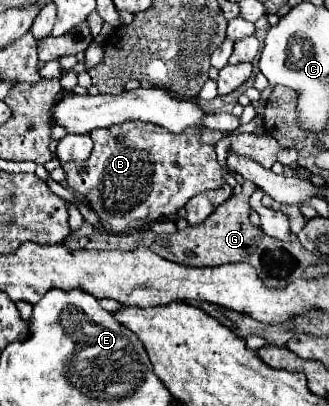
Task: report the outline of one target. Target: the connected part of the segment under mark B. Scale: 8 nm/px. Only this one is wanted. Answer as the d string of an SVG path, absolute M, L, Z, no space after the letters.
M125 121L119 125L111 125L105 129L91 131L93 139L93 153L85 161L61 161L61 167L67 175L67 185L81 193L91 209L99 215L101 225L109 233L125 233L131 229L141 229L153 221L161 221L167 217L173 217L191 197L209 191L219 189L219 185L225 183L223 167L219 165L215 157L215 143L229 132L205 129L204 131L183 131L181 135L175 135L159 125L143 123L143 121Z

